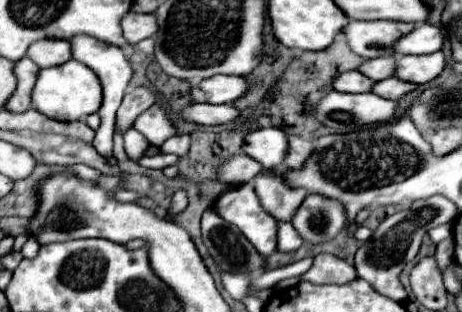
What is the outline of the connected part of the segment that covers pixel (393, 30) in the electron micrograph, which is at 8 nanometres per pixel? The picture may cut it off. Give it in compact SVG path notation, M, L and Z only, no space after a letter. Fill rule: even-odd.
M349 21L343 27L343 35L353 53L363 59L373 59L389 55L391 45L413 27L413 23L399 21Z

